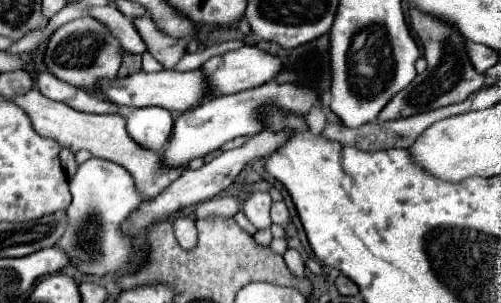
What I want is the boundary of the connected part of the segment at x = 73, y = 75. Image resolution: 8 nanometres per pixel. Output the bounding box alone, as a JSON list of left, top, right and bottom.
[45,16,121,92]

